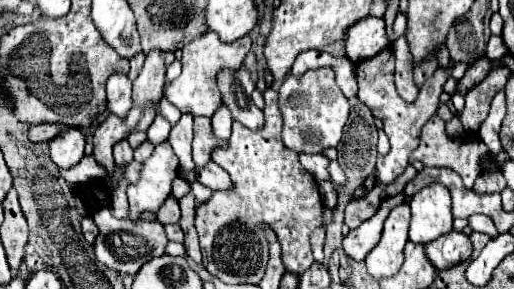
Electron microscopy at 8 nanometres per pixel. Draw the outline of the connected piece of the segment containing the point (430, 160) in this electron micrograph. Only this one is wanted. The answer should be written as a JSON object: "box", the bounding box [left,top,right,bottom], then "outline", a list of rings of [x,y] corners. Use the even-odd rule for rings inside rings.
{"box":[412,116,490,188],"outline":[[[432,116],[422,128],[420,146],[412,152],[412,160],[420,160],[422,164],[452,168],[454,172],[458,172],[462,176],[464,184],[470,184],[470,188],[472,188],[482,170],[482,162],[484,162],[484,158],[488,158],[488,154],[490,154],[490,150],[480,138],[456,138],[456,140],[448,138],[444,132],[444,122],[438,116]]]}

